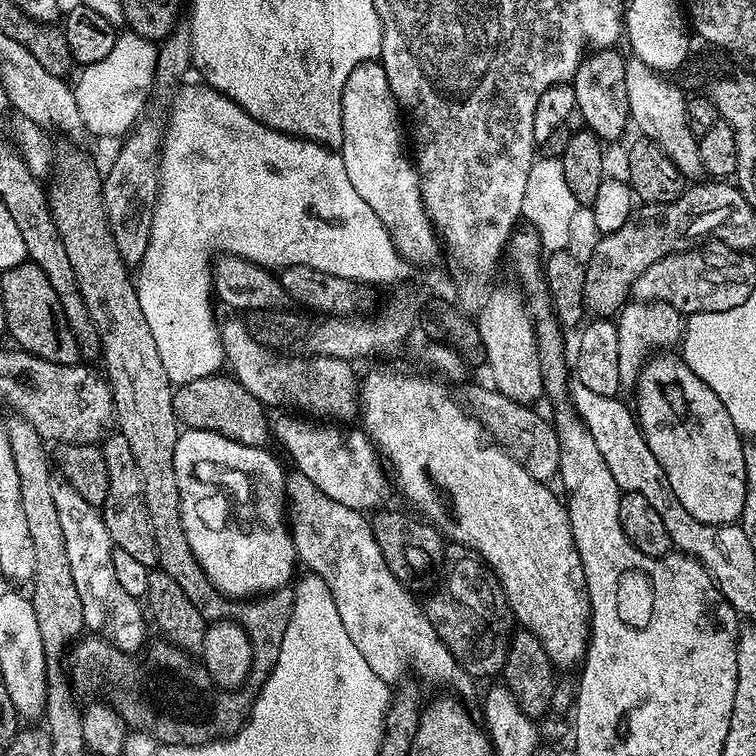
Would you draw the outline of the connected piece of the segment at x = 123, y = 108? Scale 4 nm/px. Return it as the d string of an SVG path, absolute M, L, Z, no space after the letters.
M136 56L133 60L128 60L124 68L116 68L115 59L109 58L102 62L94 62L83 69L84 72L74 80L74 91L78 102L78 114L82 114L82 122L89 133L96 136L117 136L123 137L131 132L132 125L141 119L144 108L144 60Z

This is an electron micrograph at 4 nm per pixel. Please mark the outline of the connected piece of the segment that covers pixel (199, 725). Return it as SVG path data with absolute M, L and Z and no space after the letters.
M88 634L77 639L70 652L70 660L72 656L72 664L76 667L75 683L77 685L79 685L78 683L92 684L96 680L96 676L92 672L97 672L101 682L104 683L100 688L101 694L104 695L101 697L112 705L112 709L124 719L125 725L132 730L143 729L161 745L212 744L216 740L227 740L229 736L235 736L236 731L244 727L248 714L252 710L253 693L248 693L248 690L241 692L211 690L212 692L207 692L204 688L211 689L213 683L203 663L182 649L169 644L163 638L157 639L157 641L157 644L149 643L139 654L133 654L124 652L118 646L114 646L96 634Z

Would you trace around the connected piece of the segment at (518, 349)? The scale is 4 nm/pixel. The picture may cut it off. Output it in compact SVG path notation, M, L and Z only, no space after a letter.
M493 287L478 309L477 328L482 338L486 368L492 371L491 383L506 398L519 404L535 405L542 396L540 361L534 358L536 351L536 329L532 314L528 311L525 297L512 288Z

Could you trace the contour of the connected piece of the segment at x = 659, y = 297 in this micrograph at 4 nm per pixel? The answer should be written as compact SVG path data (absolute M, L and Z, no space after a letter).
M691 251L671 252L666 258L658 258L650 270L641 274L632 283L630 296L636 302L655 302L674 306L681 314L693 312L721 312L734 310L750 294L753 285L748 281L752 276L752 264L748 258L727 254L717 262L716 268L700 268L700 260L691 256Z

